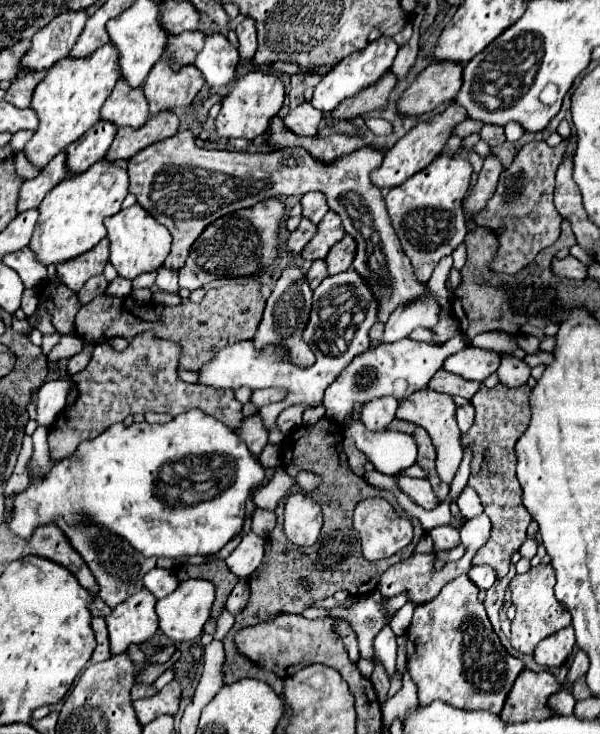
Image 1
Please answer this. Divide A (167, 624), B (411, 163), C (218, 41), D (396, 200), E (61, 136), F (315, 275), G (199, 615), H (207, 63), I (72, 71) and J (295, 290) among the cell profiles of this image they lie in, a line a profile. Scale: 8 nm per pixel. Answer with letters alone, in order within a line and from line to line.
A G
B
C H
D
E I
F
J

